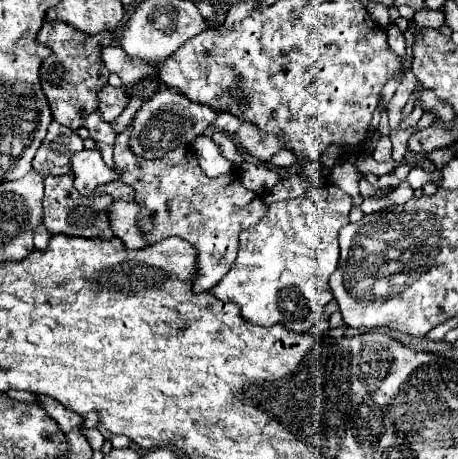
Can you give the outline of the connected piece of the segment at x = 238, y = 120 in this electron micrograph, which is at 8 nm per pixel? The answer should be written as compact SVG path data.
M224 111L224 113L220 113L220 117L216 119L216 127L218 129L224 129L226 133L236 133L238 129L240 129L240 125L244 123L244 119L242 117L236 117L236 115L232 115L232 113L228 113L228 111Z

